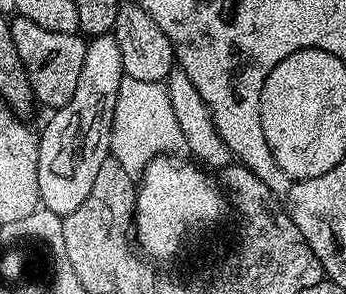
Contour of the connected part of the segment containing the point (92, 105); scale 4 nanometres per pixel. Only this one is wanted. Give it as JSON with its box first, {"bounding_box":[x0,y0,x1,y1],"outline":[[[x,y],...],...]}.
{"bounding_box":[37,35,124,218],"outline":[[[112,35],[92,38],[85,46],[83,71],[79,71],[79,87],[75,87],[75,95],[52,114],[45,130],[40,130],[37,149],[40,204],[62,218],[91,195],[95,174],[103,159],[110,156],[109,136],[115,99],[124,76],[123,55],[119,55],[117,40]]]}

